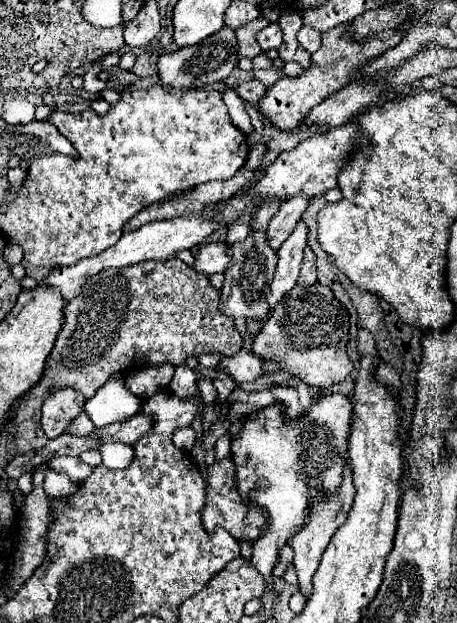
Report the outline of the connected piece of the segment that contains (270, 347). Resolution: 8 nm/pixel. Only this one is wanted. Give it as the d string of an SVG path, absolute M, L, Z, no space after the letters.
M320 283L310 287L296 285L284 303L276 307L272 319L264 323L264 331L256 335L252 351L262 361L280 363L280 371L286 371L310 387L330 387L344 381L352 371L352 361L346 357L348 343L348 311L334 299L332 291Z

